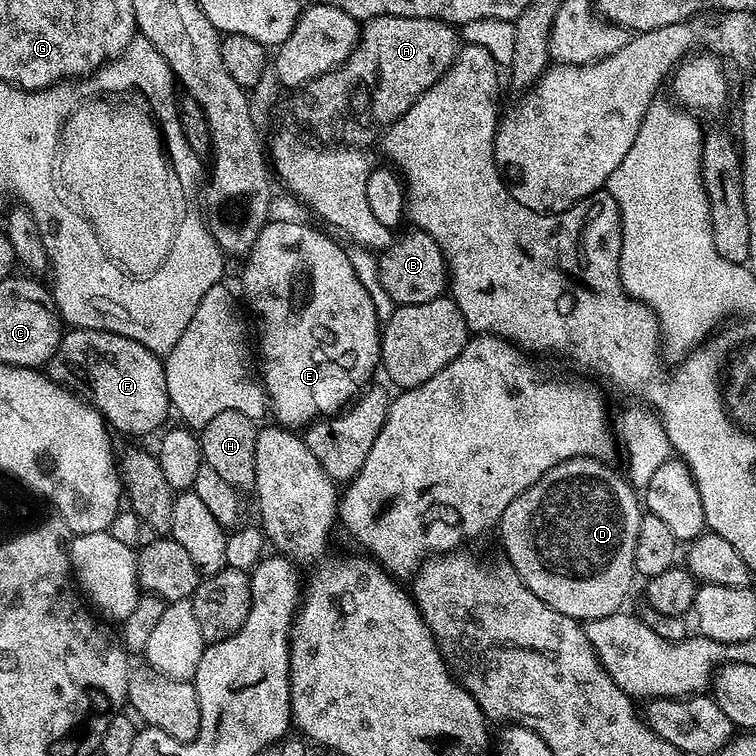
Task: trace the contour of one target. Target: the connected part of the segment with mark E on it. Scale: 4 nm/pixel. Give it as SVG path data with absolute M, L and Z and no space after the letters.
M272 218L264 224L256 233L256 240L246 253L248 261L244 264L244 296L248 299L248 308L256 315L256 328L260 331L260 348L258 344L258 368L262 373L262 383L264 392L268 395L271 415L276 415L281 425L299 426L307 425L315 418L324 418L329 414L336 414L341 411L369 383L368 375L372 371L377 371L380 364L380 334L382 331L381 321L378 319L374 303L370 294L362 282L358 280L358 275L354 274L354 269L349 258L344 253L341 245L336 245L327 231L319 227L311 228L311 223L300 223L298 221L284 221L281 218Z

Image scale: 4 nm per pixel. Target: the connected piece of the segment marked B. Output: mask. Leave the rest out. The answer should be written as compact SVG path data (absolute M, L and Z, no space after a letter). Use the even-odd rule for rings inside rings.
M412 226L409 229L397 240L395 237L377 259L377 276L381 279L382 289L386 290L396 306L417 304L443 296L448 284L448 264L444 261L438 242L434 242L434 238L420 228Z

